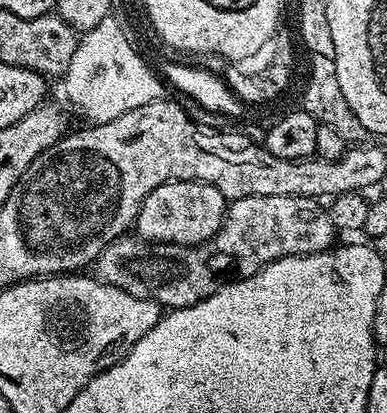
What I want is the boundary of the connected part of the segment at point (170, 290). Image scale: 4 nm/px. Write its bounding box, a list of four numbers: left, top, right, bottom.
[95,196,335,308]

